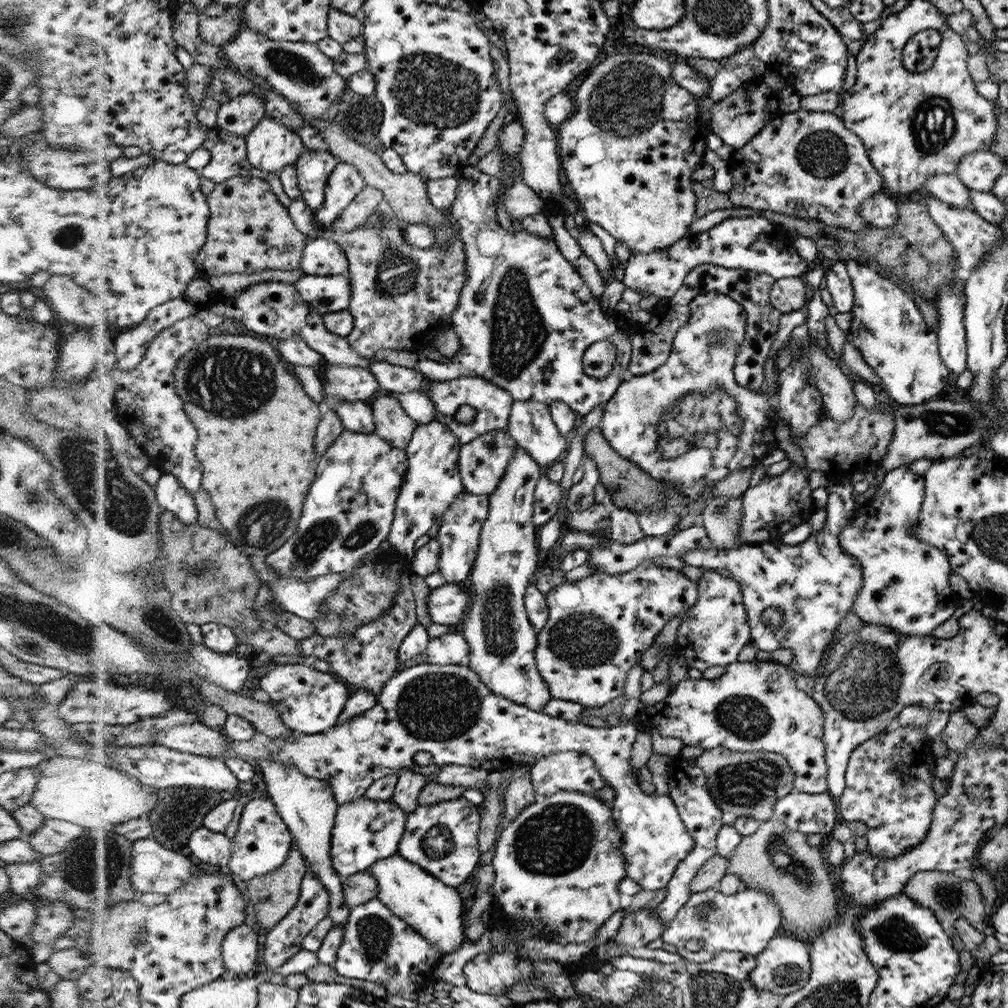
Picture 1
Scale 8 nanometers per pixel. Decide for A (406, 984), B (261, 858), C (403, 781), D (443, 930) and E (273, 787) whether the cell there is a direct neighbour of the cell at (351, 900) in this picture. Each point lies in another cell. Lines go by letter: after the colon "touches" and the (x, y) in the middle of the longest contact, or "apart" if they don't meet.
A: touches (364, 902)
B: apart
C: apart
D: touches (377, 881)
E: touches (343, 894)

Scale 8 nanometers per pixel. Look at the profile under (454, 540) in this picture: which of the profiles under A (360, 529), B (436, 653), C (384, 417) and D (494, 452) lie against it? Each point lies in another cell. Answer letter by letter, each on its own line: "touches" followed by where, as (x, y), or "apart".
A: apart
B: apart
C: apart
D: touches (475, 493)

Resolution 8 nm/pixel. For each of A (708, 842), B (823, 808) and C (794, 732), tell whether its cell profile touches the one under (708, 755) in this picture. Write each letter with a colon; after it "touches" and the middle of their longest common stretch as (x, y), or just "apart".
A: touches (707, 785)
B: touches (778, 801)
C: touches (763, 751)

